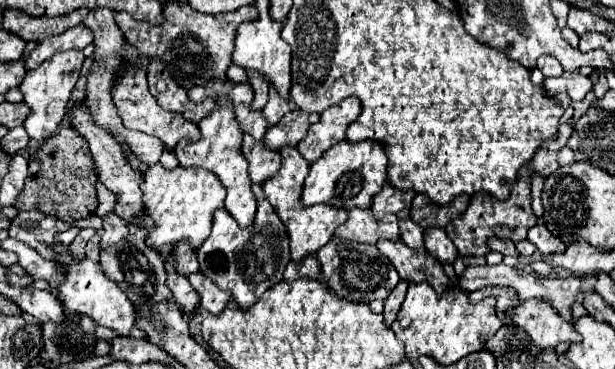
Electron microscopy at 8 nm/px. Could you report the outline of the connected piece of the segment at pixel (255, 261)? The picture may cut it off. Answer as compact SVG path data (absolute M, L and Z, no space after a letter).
M261 187L257 189L257 201L259 205L255 223L245 229L241 229L225 209L217 209L213 215L213 231L197 249L201 271L219 287L231 289L233 301L241 309L251 307L263 295L263 291L267 291L267 287L279 283L283 279L287 261L291 261L287 227L283 225L271 203L265 199Z

